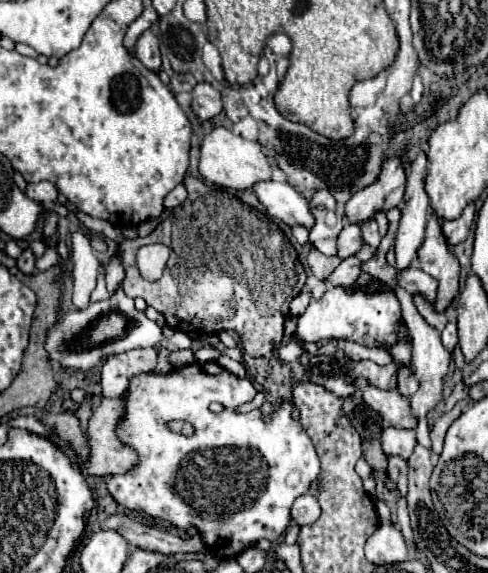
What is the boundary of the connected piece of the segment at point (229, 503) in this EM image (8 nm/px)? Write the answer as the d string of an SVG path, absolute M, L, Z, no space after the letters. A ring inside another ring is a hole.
M206 361L206 363L192 363L192 365L186 365L186 367L178 367L174 371L170 371L168 375L152 375L152 373L142 373L138 377L132 377L130 379L130 389L128 389L128 401L126 401L126 417L124 421L118 425L118 437L122 443L130 445L132 449L138 451L140 455L140 463L126 475L110 475L106 481L108 481L108 491L110 495L114 497L114 501L126 509L140 509L140 511L146 511L148 515L156 517L156 519L164 519L168 523L172 523L174 527L178 529L188 529L188 527L196 527L200 531L200 535L204 537L204 543L212 549L214 555L218 557L234 557L238 553L242 553L244 549L248 549L250 545L254 545L256 541L260 539L268 539L268 541L276 541L284 535L288 523L290 523L290 509L292 509L292 503L296 497L304 495L310 491L310 483L318 477L320 473L320 461L318 461L318 455L316 455L316 449L310 441L310 437L304 433L304 427L298 419L294 419L292 415L292 405L290 403L282 403L280 407L276 407L268 417L262 417L262 413L258 409L252 409L248 413L236 413L236 407L244 405L244 403L250 403L256 395L256 389L254 385L250 383L250 379L240 379L232 373L228 373L226 369L222 369L218 363L214 361ZM210 403L222 403L224 405L224 411L222 413L214 413L210 411ZM172 419L178 419L178 421L188 421L192 427L194 427L194 435L192 437L186 437L182 433L172 433L168 431L166 423L172 421ZM262 421L266 421L266 429L270 429L270 433L274 433L274 439L258 439L258 427L262 427Z

